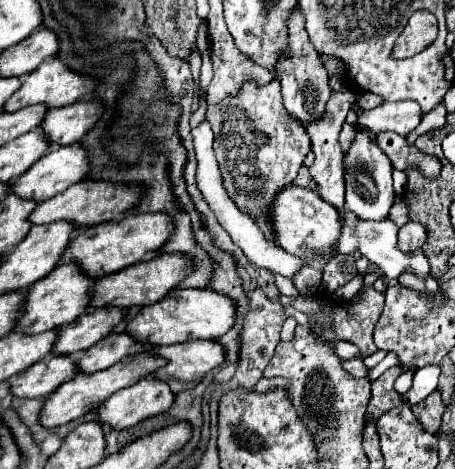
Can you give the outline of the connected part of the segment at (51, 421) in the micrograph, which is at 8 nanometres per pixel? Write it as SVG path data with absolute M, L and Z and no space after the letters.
M139 352L133 356L133 362L117 362L111 368L105 368L101 372L93 372L93 374L77 374L77 378L69 378L65 380L53 394L47 396L41 412L39 412L39 424L43 428L57 428L63 426L71 420L77 420L81 416L85 416L87 412L95 410L105 398L109 398L111 394L115 394L117 390L135 384L137 380L145 378L145 374L149 374L149 370L157 370L157 366L163 366L165 362L161 362L161 358L153 358L147 352Z

